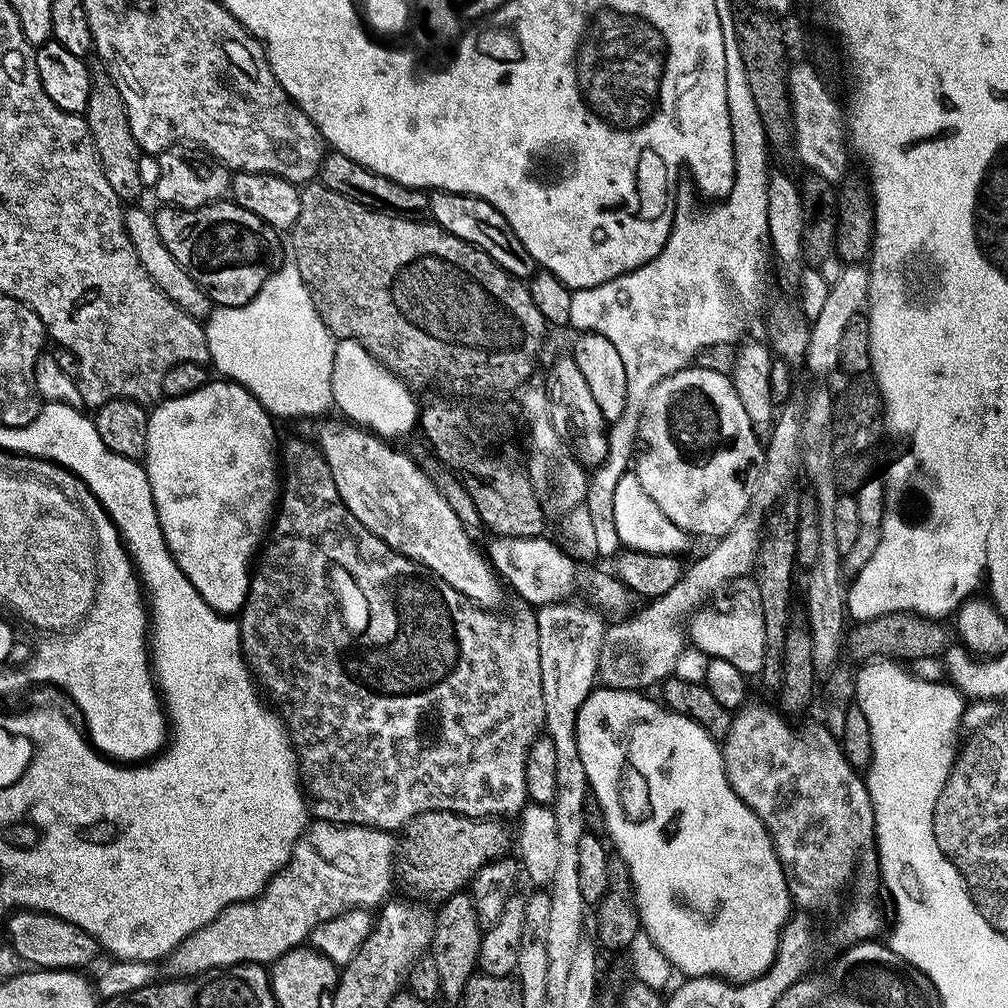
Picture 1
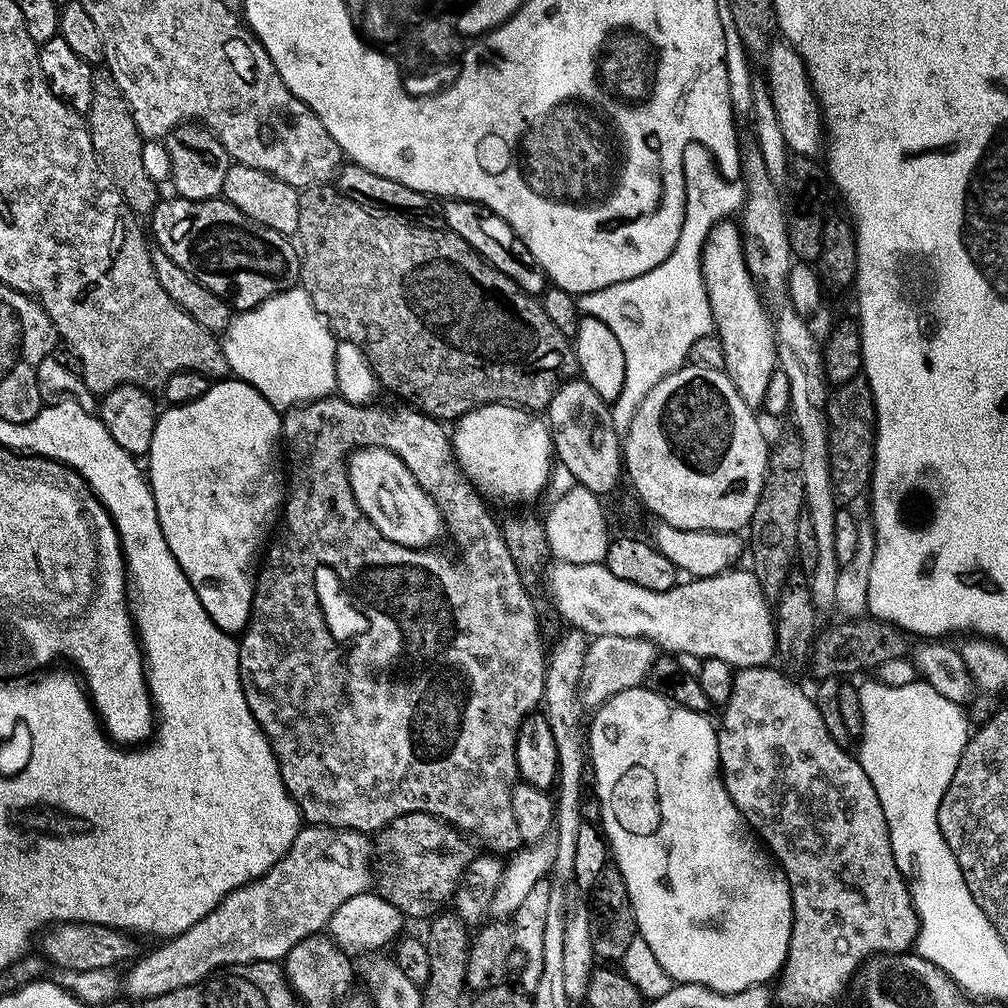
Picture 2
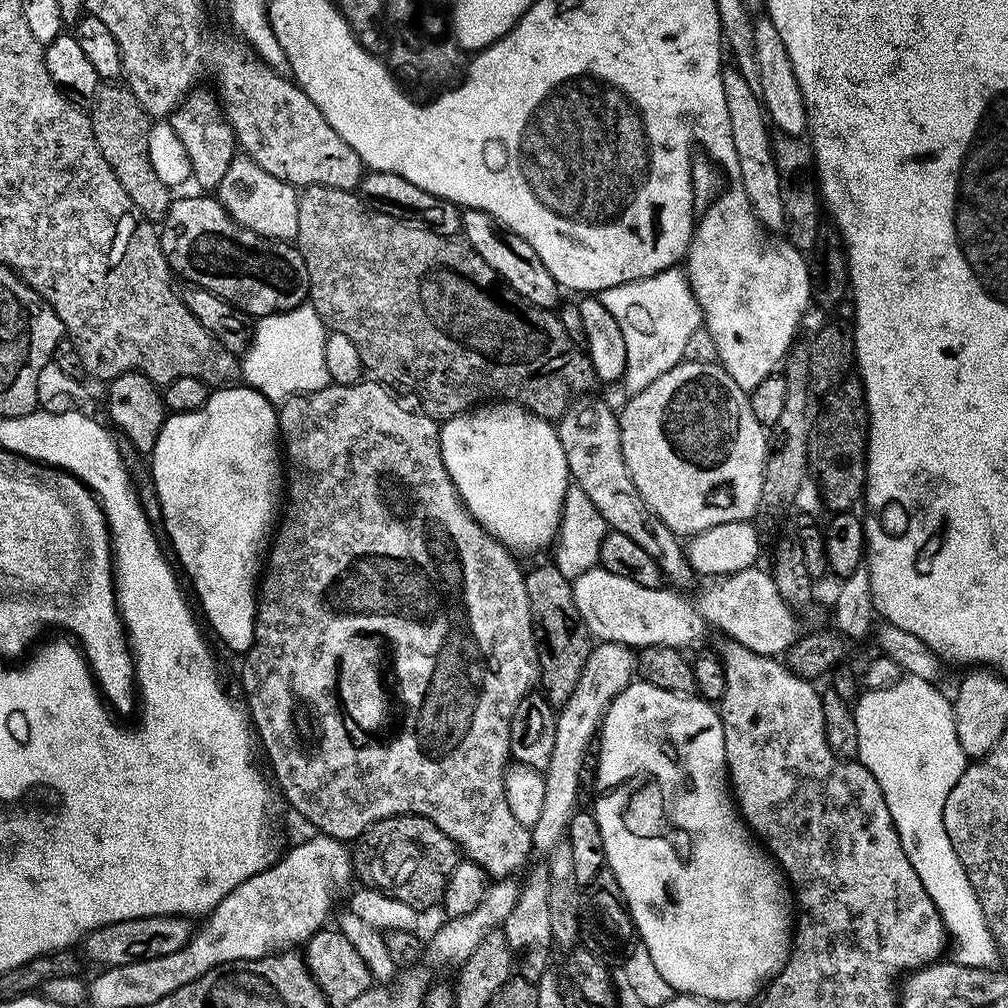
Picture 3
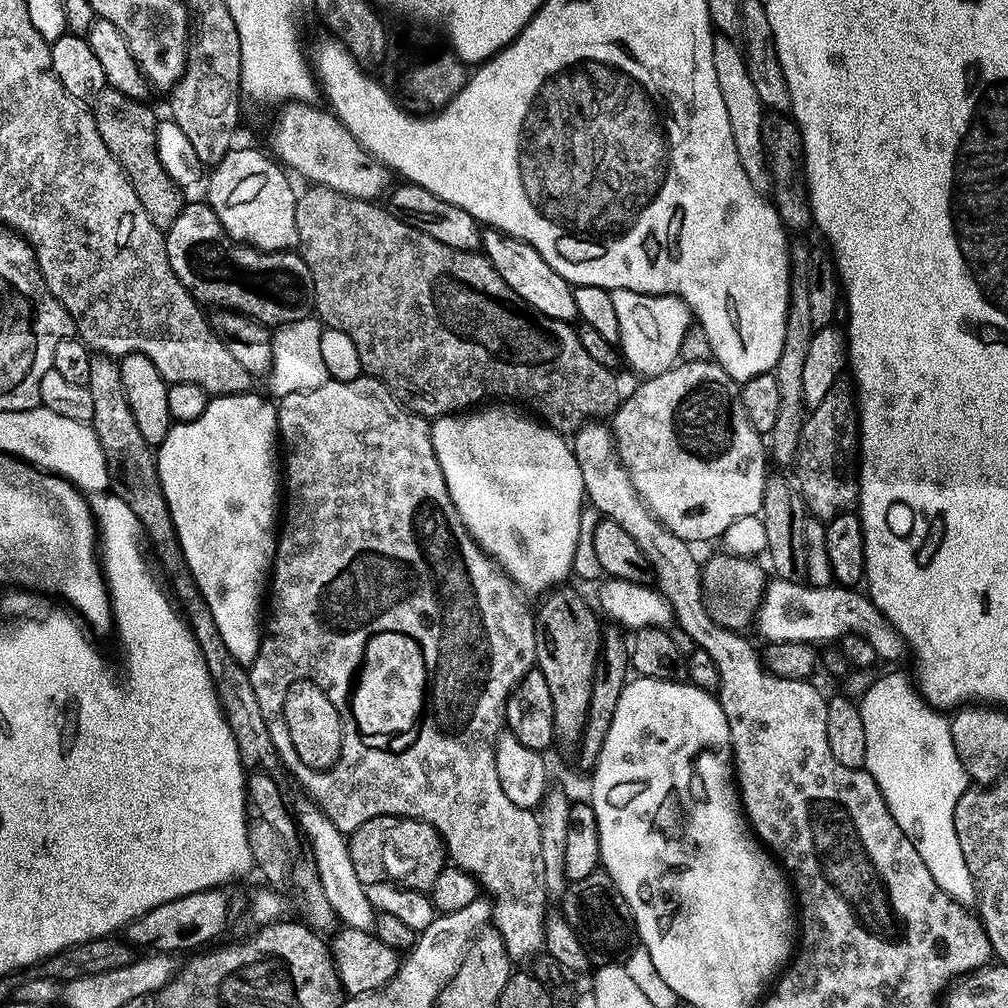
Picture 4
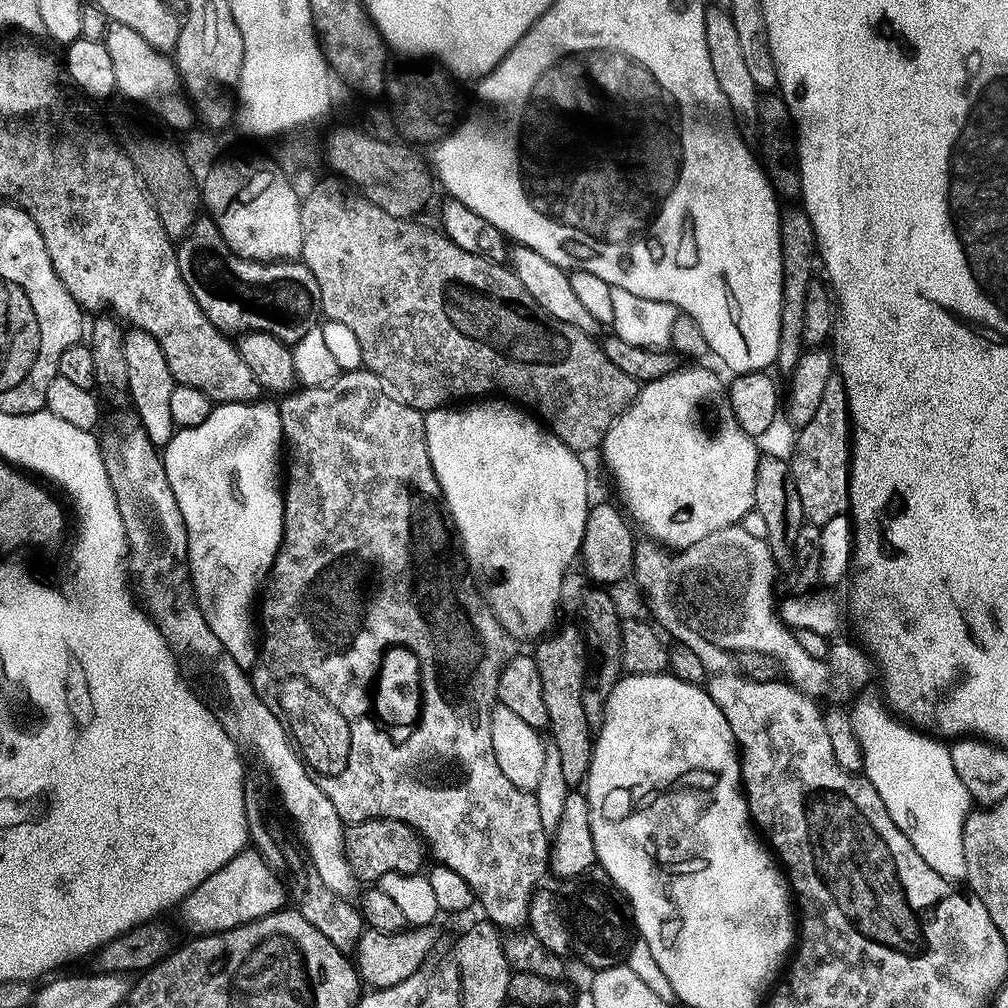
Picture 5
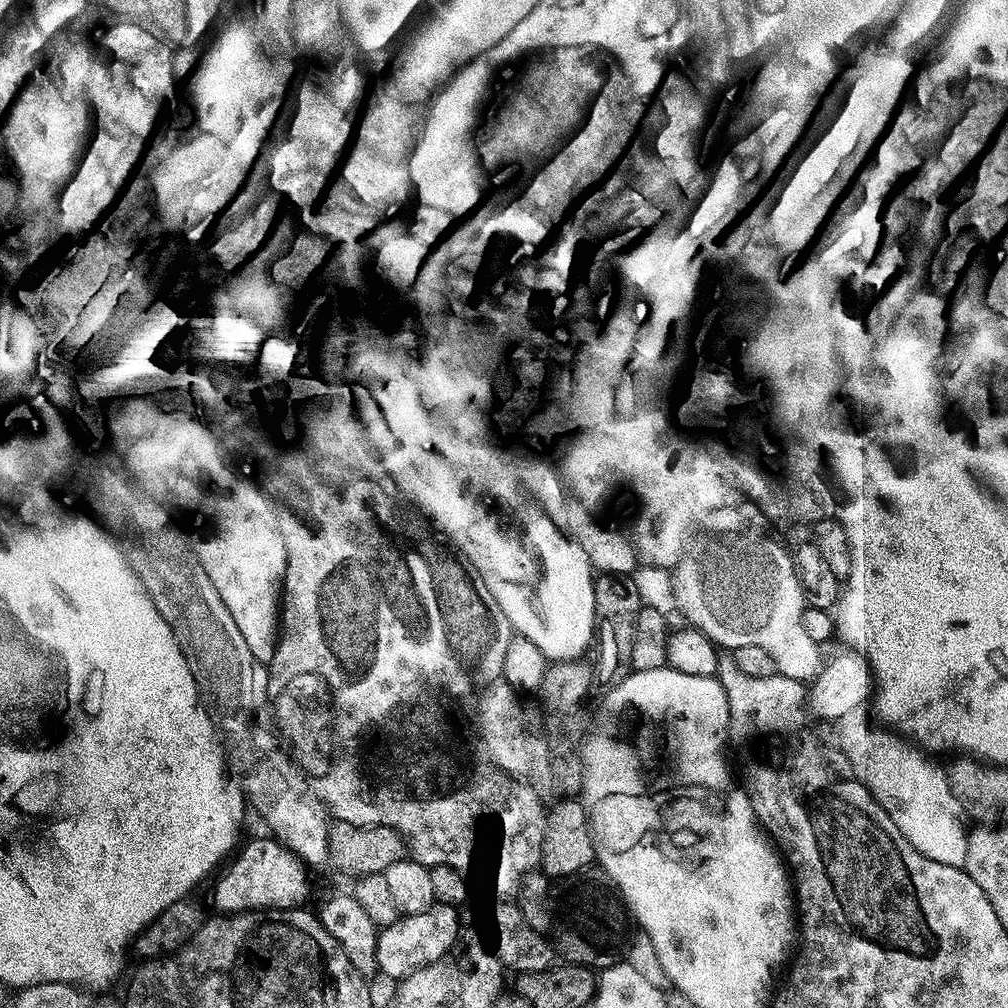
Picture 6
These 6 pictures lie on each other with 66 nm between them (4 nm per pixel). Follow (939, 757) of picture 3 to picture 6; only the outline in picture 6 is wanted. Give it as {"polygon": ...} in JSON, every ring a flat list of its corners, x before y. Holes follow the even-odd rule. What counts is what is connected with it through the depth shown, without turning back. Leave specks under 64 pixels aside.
{"polygon":[[856,724,848,736,848,756,859,779,921,854,946,866,961,867,966,858,969,829,964,828,960,817,962,805,952,793,947,771,903,736,884,726,875,727]]}

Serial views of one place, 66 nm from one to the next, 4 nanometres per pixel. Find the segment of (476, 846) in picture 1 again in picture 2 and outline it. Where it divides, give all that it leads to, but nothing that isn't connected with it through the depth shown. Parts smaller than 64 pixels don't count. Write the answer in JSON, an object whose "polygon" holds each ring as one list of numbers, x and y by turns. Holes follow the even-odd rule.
{"polygon":[[411,812,394,818,375,833,371,845,374,884,379,895,386,897,408,918,431,918,445,911,456,895,466,866,472,861,474,849,471,843,473,841,459,828,425,812]]}

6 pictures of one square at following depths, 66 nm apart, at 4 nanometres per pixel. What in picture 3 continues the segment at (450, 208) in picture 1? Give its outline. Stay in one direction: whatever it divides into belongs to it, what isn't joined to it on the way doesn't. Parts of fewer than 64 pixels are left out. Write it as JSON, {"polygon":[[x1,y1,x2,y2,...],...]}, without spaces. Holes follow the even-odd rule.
{"polygon":[[469,208,463,213,463,239,486,262,490,262,492,269,524,300,529,300,534,306,555,309,561,303,562,289,557,284,554,274,542,266,542,258,534,254,534,246,522,238,509,232,507,228,496,223,495,218,477,208]]}

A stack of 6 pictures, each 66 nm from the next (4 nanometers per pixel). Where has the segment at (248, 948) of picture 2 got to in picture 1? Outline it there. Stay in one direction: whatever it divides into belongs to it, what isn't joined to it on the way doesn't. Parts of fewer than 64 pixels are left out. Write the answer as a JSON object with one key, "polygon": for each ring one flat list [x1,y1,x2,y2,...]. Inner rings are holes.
{"polygon":[[313,821,300,836,290,860,272,876,263,891,250,900,232,903,201,930,184,939,170,955,179,977,196,976,212,968,227,968,242,963,271,964,282,954,299,947,324,921,356,907,371,909,381,905,394,884,394,859,398,848,393,835,377,828]]}

